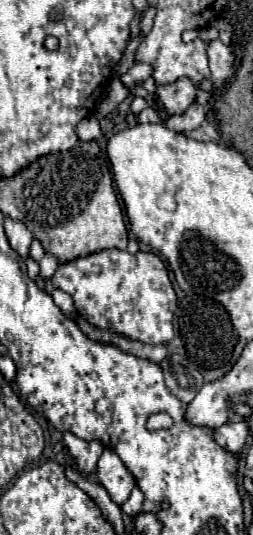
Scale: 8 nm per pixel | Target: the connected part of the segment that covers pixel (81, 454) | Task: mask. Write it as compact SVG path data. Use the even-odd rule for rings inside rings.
M64 433L64 443L70 449L70 455L74 457L74 463L80 473L90 473L96 469L96 461L104 451L102 443L84 441L72 433Z

